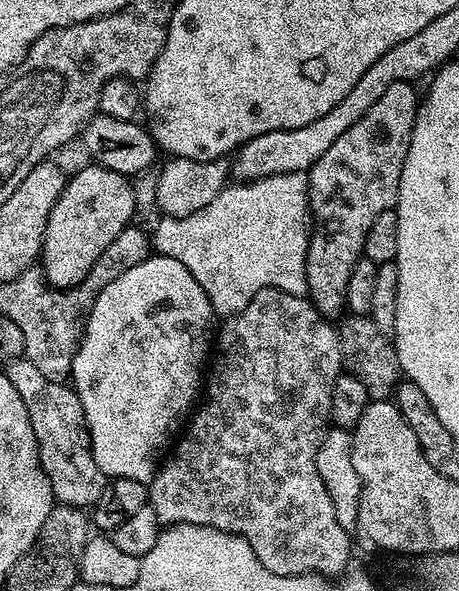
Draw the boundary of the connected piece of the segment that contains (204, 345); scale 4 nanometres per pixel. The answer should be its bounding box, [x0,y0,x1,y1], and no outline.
[70,254,214,484]

